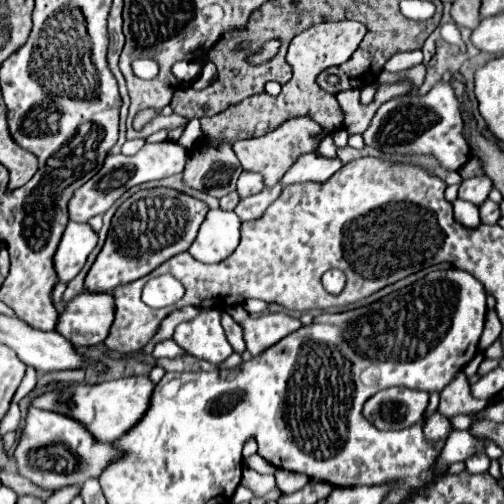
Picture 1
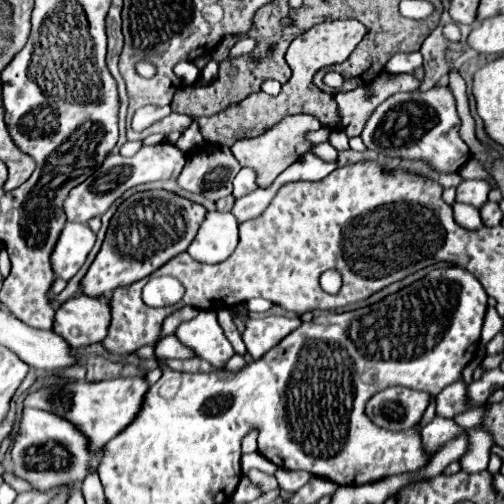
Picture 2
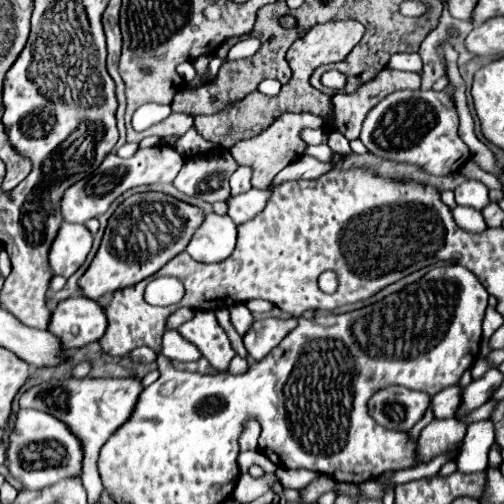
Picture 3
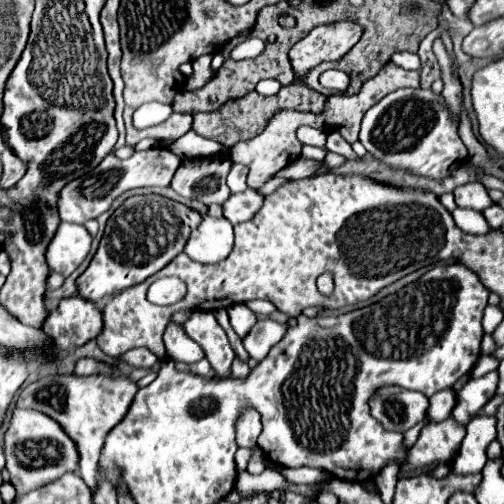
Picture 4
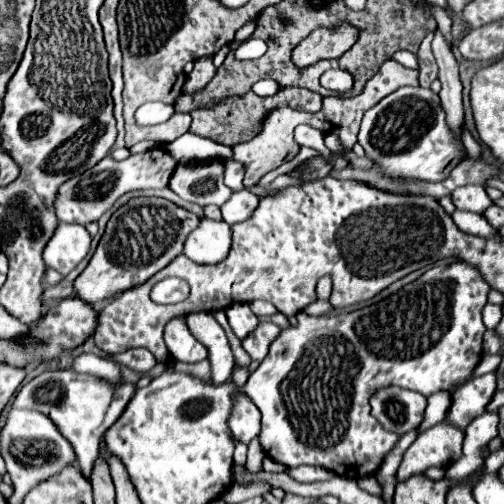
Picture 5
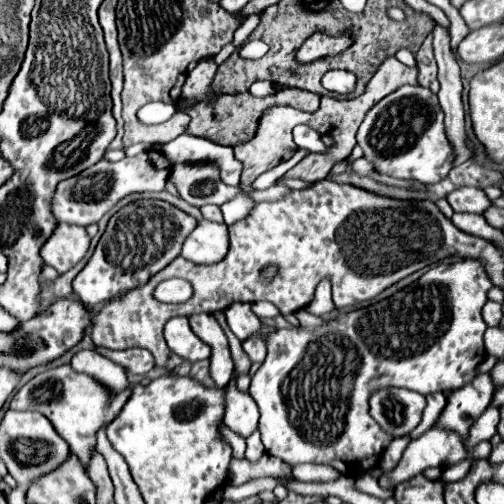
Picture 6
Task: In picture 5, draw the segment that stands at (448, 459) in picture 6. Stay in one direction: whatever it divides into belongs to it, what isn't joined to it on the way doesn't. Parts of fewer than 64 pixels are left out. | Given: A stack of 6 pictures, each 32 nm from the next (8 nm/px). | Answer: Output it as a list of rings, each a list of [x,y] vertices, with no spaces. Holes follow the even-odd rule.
[[[446,422],[424,430],[404,452],[396,480],[406,480],[408,476],[422,474],[430,466],[454,464],[458,458],[462,458],[462,440],[464,434]]]

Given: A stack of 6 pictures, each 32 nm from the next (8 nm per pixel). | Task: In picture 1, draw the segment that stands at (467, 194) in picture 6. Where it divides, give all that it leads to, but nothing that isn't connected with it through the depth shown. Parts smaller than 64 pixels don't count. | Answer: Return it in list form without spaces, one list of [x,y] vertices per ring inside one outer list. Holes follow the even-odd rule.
[[[488,176],[470,178],[470,180],[462,180],[460,190],[458,190],[458,198],[472,202],[474,206],[480,206],[488,198],[490,190],[492,190],[492,180]]]

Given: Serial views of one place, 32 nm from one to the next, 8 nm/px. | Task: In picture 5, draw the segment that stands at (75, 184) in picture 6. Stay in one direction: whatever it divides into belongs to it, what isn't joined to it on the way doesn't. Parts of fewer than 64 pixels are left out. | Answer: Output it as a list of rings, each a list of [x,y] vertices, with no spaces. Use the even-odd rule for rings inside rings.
[[[152,148],[134,156],[128,156],[126,160],[112,160],[112,158],[104,158],[100,160],[94,168],[90,168],[88,172],[74,176],[70,180],[66,180],[56,194],[56,216],[60,222],[70,222],[70,224],[82,224],[86,226],[88,222],[98,222],[100,216],[112,208],[112,204],[124,196],[130,190],[156,190],[156,188],[166,188],[168,180],[174,172],[174,158],[168,156],[162,148]]]

